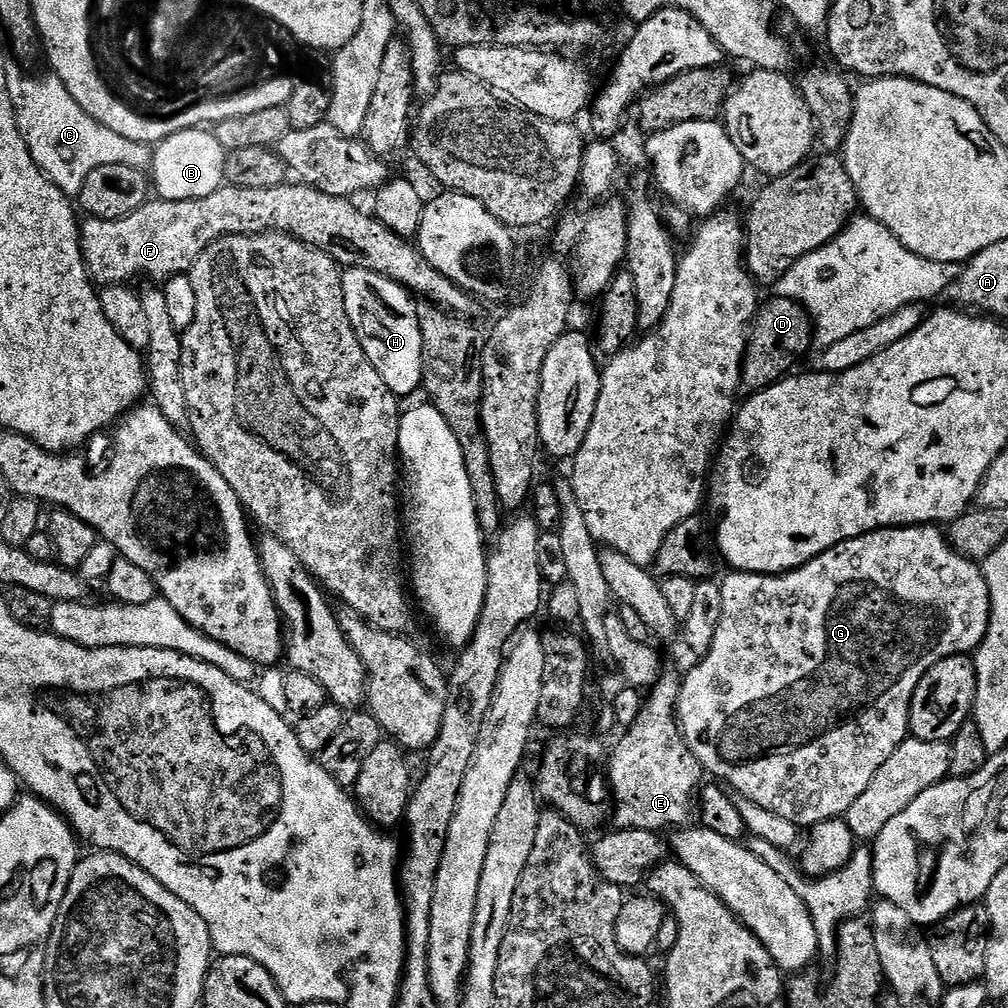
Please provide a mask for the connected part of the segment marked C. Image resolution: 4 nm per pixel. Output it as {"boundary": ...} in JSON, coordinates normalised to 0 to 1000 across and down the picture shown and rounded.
{"boundary":[[[12,65],[6,73],[6,81],[16,124],[34,161],[67,195],[78,195],[81,181],[85,181],[89,169],[97,169],[97,165],[120,163],[140,169],[150,168],[152,148],[148,144],[121,137],[121,133],[89,117],[89,113],[73,101],[69,89],[65,89],[61,79],[55,73],[47,74],[27,75],[22,68]]]}

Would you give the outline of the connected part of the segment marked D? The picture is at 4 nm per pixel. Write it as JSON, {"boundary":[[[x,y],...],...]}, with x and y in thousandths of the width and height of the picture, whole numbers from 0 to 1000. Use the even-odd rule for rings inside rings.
{"boundary":[[[775,294],[765,296],[753,303],[750,308],[750,316],[745,322],[742,330],[742,345],[738,348],[738,363],[734,367],[734,376],[737,384],[742,387],[753,387],[763,385],[766,381],[771,381],[787,368],[786,365],[802,349],[802,344],[807,344],[808,333],[804,326],[807,324],[805,313],[802,309],[792,300],[781,298]]]}

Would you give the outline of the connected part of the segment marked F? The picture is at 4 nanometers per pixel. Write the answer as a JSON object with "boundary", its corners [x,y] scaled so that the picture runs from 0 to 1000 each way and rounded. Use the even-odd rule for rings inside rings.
{"boundary":[[[226,181],[222,186],[212,188],[212,192],[204,192],[204,196],[188,198],[151,196],[125,216],[84,217],[79,227],[79,243],[83,249],[83,262],[87,265],[87,272],[96,283],[123,284],[131,280],[134,274],[147,274],[143,276],[151,280],[162,280],[171,274],[189,271],[198,250],[207,246],[214,238],[220,237],[221,234],[254,234],[258,230],[281,230],[284,234],[292,234],[302,242],[308,243],[309,246],[319,248],[342,267],[358,266],[385,274],[393,282],[405,287],[406,291],[420,296],[426,302],[434,302],[444,310],[451,310],[453,313],[467,314],[469,313],[467,310],[474,305],[469,295],[450,280],[446,280],[442,272],[438,272],[427,262],[408,237],[391,232],[379,219],[374,218],[372,213],[365,211],[364,214],[348,197],[319,192],[319,188],[297,181],[291,183],[283,181],[272,185],[271,188],[246,188]]]}

